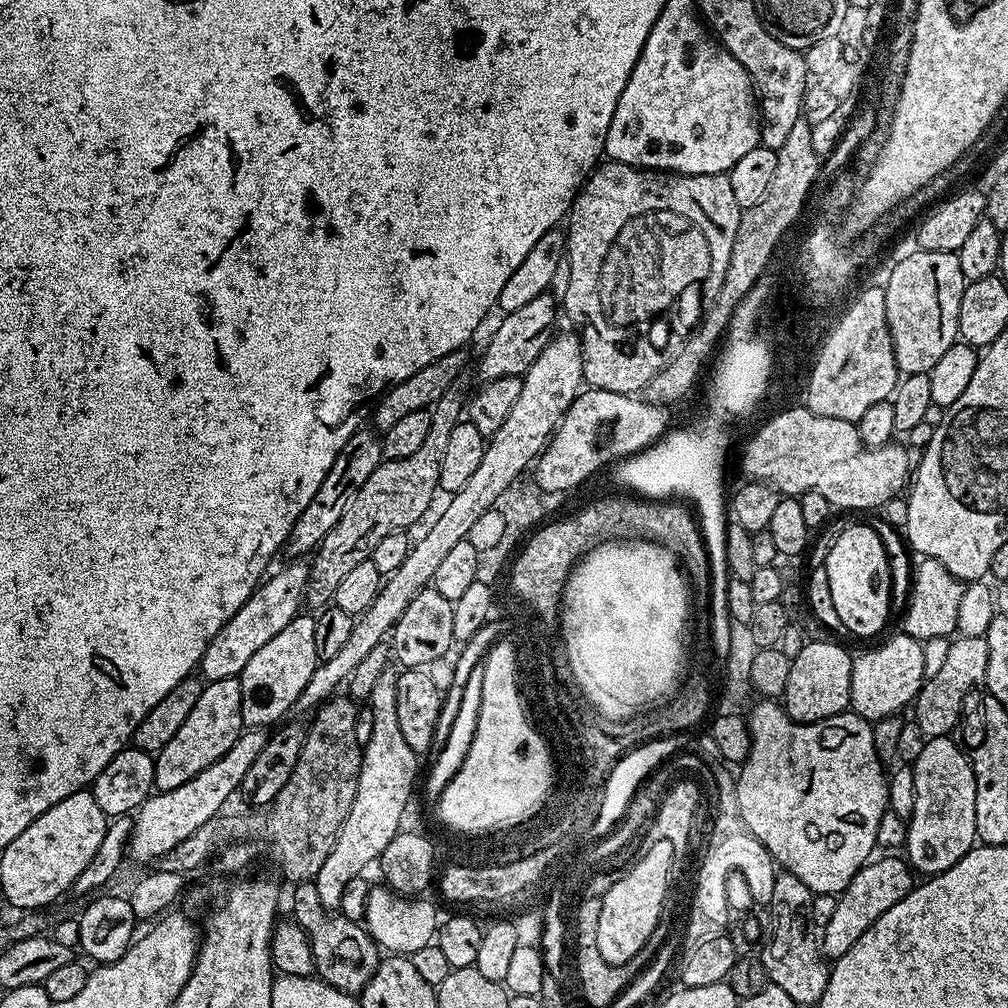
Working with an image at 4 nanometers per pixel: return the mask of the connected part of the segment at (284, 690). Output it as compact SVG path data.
M298 614L284 627L246 666L239 674L240 689L242 690L242 718L245 725L254 728L264 728L268 724L275 725L283 721L284 715L292 712L292 703L302 694L306 682L310 682L310 674L314 674L316 665L316 647L314 646L314 626L316 616Z

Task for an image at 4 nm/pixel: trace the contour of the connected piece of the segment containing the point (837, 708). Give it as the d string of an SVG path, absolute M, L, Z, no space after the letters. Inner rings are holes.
M809 639L802 650L791 657L790 678L782 697L782 707L790 719L800 724L812 724L815 720L825 720L845 711L852 699L850 682L853 659L853 653L848 653L842 645L832 640Z

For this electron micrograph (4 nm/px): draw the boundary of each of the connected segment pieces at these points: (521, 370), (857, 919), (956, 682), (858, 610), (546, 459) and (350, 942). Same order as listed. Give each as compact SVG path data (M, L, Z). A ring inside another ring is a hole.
M549 291L542 293L538 298L528 302L521 309L507 312L500 319L501 322L495 330L484 355L479 364L476 364L476 376L479 381L488 383L502 377L521 377L537 360L547 344L545 336L541 338L553 324L558 316L558 302Z
M884 856L881 860L875 860L860 868L858 874L854 874L850 886L846 886L846 890L836 896L834 915L822 928L822 952L829 961L835 962L842 954L846 954L846 950L850 950L850 946L854 946L854 942L862 938L864 931L874 921L882 914L886 914L886 910L890 910L894 902L902 902L902 898L906 898L906 894L913 890L914 872L907 859L900 857L899 860L896 856Z
M987 635L960 636L951 641L952 645L944 652L936 673L925 679L920 693L916 695L916 724L925 732L925 737L948 736L960 720L960 711L968 700L975 684L979 685L986 678L986 662L990 662L990 646ZM956 640L956 641L955 641Z
M852 524L836 536L836 541L828 548L828 557L822 560L826 578L830 582L830 598L834 598L834 610L842 618L844 632L853 632L856 636L876 636L888 620L888 611L892 608L892 568L888 565L888 552L884 549L884 540L868 524Z
M585 387L574 398L548 445L535 461L535 487L542 492L571 493L571 488L590 479L599 470L600 464L611 465L648 448L669 431L670 423L664 411L661 405L651 404L647 398L636 394Z
M297 883L292 890L291 915L306 930L312 944L315 975L343 992L363 992L382 959L381 949L369 935L365 925L341 916L339 911L324 908L316 893L315 883Z

